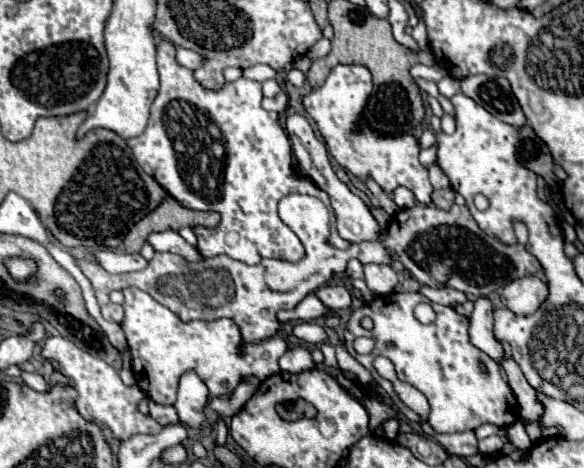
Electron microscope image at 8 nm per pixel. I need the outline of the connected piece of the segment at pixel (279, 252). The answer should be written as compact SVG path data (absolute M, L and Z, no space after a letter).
M168 40L160 42L156 64L160 72L160 90L158 90L156 100L152 102L148 126L142 136L128 140L128 146L134 152L142 170L150 174L172 198L176 198L178 204L182 204L184 208L192 208L192 210L208 210L208 212L220 214L220 224L216 228L194 228L194 234L198 238L198 252L202 256L212 258L218 254L226 254L246 264L260 264L262 258L298 262L304 254L302 242L280 220L278 210L276 210L280 198L292 192L310 194L310 196L320 198L332 214L329 243L342 250L350 246L350 242L338 234L328 194L318 184L314 184L310 178L298 174L294 166L292 146L290 146L286 132L278 124L278 114L268 112L260 106L262 102L260 82L240 78L236 82L228 82L224 88L216 92L206 90L200 84L196 84L192 70L186 70L176 62L176 48Z

